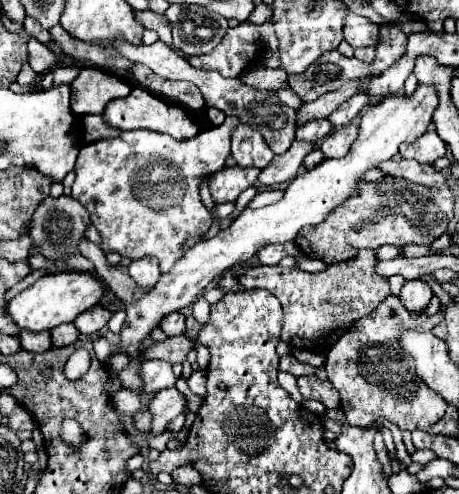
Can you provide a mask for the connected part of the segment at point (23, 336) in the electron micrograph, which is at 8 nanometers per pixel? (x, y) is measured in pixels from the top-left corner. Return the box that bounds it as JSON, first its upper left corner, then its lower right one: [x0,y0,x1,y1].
[20,330,52,352]

